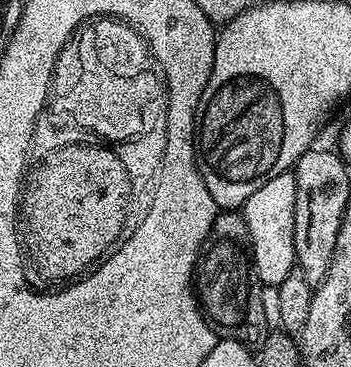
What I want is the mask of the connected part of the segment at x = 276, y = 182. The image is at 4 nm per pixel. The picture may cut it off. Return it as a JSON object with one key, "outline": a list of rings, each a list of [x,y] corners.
{"outline":[[[288,170],[279,173],[279,177],[271,177],[271,181],[267,181],[267,185],[262,185],[259,189],[255,189],[255,193],[251,193],[251,197],[247,197],[244,201],[243,214],[247,221],[249,240],[253,246],[253,272],[256,273],[257,279],[263,285],[277,287],[283,281],[283,277],[287,277],[287,273],[295,270],[297,262],[297,254],[295,253],[296,196],[295,177],[293,176],[293,171]]]}

